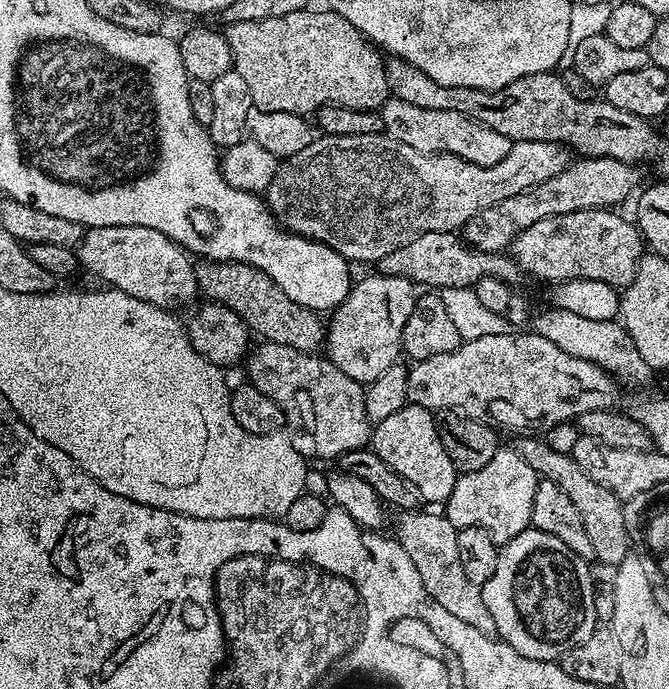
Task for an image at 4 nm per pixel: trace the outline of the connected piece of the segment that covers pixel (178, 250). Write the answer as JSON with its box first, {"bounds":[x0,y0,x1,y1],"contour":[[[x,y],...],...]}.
{"bounds":[75,226,198,310],"contour":[[[150,226],[87,229],[80,237],[75,254],[79,267],[104,280],[100,282],[159,308],[176,310],[179,304],[188,304],[198,296],[193,257],[166,234],[150,230]]]}

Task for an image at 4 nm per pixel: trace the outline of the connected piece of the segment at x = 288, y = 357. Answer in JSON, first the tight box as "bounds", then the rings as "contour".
{"bounds":[247,342,370,462],"contour":[[[267,342],[259,346],[261,348],[253,347],[247,353],[247,379],[282,410],[294,450],[301,452],[305,458],[312,459],[313,456],[316,462],[335,461],[342,454],[369,443],[370,421],[366,418],[365,385],[354,382],[354,378],[346,378],[346,374],[342,374],[331,360],[319,355]]]}

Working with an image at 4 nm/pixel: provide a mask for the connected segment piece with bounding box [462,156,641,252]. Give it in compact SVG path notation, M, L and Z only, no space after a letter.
M609 156L573 159L566 166L566 170L562 170L562 174L556 174L547 182L542 182L522 194L514 194L514 198L505 198L494 206L486 206L486 210L474 214L474 218L464 223L462 239L471 248L483 252L504 252L511 249L514 238L518 238L522 230L534 226L534 222L542 222L542 218L574 214L578 210L591 208L615 209L620 206L616 204L622 203L632 191L635 193L641 187L640 171L637 165L618 162L618 158Z

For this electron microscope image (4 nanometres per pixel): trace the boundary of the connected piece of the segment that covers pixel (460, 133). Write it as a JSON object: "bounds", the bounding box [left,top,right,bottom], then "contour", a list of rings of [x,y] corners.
{"bounds":[379,98,513,166],"contour":[[[395,98],[386,101],[384,107],[379,109],[379,114],[383,131],[398,142],[406,142],[406,146],[414,146],[414,150],[457,156],[478,166],[494,166],[502,162],[502,158],[510,154],[510,146],[513,143],[506,138],[506,134],[498,134],[498,130],[490,130],[488,126],[478,123],[477,120],[471,120],[469,116],[448,110],[422,110],[422,106],[413,106],[410,102],[402,102]]]}

